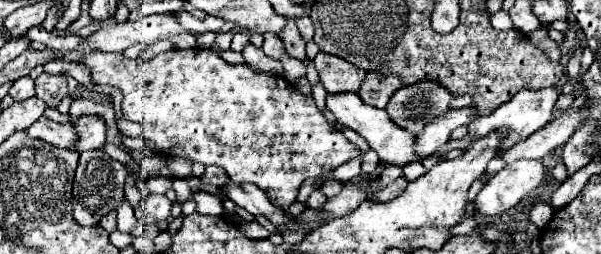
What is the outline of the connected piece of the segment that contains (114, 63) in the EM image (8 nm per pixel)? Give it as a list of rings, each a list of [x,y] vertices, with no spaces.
[[[173,48],[173,50],[167,50],[167,52],[161,52],[157,54],[153,60],[149,62],[141,62],[141,60],[131,60],[131,58],[125,58],[121,52],[103,52],[103,50],[93,50],[89,54],[83,56],[81,60],[83,66],[87,66],[91,70],[91,84],[109,84],[109,86],[115,86],[121,90],[123,94],[123,116],[131,122],[137,122],[143,126],[143,136],[147,140],[151,140],[157,148],[159,154],[167,154],[167,156],[181,156],[181,158],[189,158],[191,162],[199,162],[203,166],[221,166],[229,178],[237,184],[243,184],[243,182],[251,182],[251,184],[257,184],[259,188],[263,188],[263,192],[271,198],[271,202],[283,210],[287,210],[295,200],[297,200],[297,192],[299,192],[299,186],[307,180],[307,178],[319,178],[321,174],[331,170],[331,168],[337,168],[341,162],[347,162],[355,156],[361,154],[361,150],[351,144],[341,132],[335,132],[331,128],[331,124],[327,122],[327,118],[317,110],[315,102],[313,102],[313,96],[305,96],[301,94],[291,82],[287,82],[285,78],[277,76],[277,74],[271,74],[271,72],[257,72],[257,70],[251,70],[247,64],[229,64],[225,62],[217,52],[211,52],[211,50],[201,50],[201,48],[195,48],[195,50],[179,50],[179,48]]]

